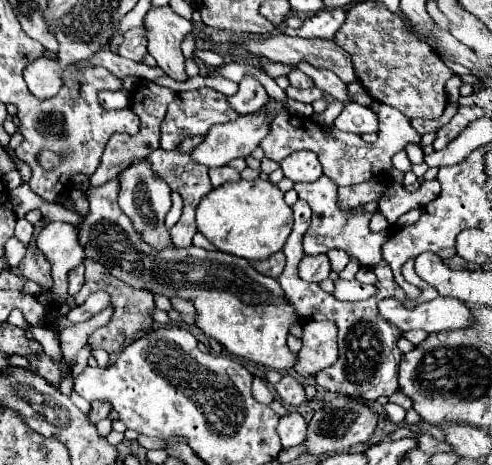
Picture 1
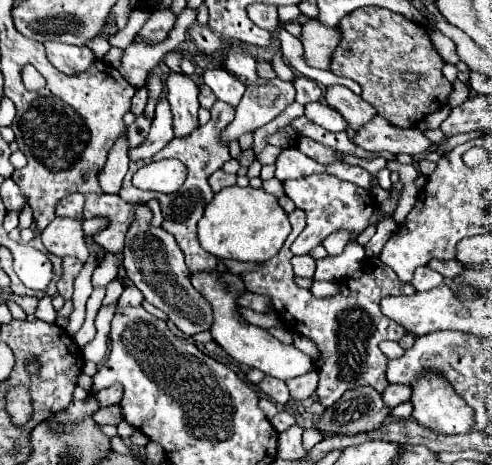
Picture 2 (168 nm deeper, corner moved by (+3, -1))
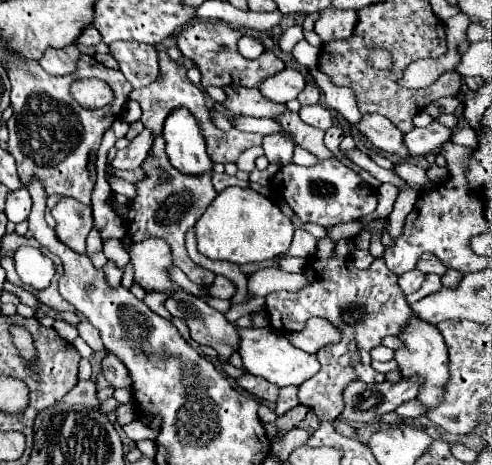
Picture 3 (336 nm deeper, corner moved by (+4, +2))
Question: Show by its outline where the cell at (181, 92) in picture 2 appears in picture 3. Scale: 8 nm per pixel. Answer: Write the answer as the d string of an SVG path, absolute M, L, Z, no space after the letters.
M177 107L167 115L163 137L167 141L167 155L175 169L189 175L201 175L205 169L211 171L205 137L189 109Z

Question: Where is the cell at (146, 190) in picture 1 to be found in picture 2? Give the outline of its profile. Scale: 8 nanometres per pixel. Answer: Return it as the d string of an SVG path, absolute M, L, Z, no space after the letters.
M138 204L134 222L126 234L124 242L124 268L128 280L144 294L144 300L154 304L156 308L164 310L168 318L186 334L194 336L212 328L212 308L202 294L190 284L190 270L184 264L184 256L174 240L166 230L150 226L150 210L146 204Z

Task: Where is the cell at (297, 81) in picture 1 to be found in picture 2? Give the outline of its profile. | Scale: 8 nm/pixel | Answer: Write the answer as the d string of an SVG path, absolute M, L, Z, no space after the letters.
M298 76L294 80L294 86L296 86L296 102L298 104L310 104L310 102L316 102L320 100L322 96L322 90L316 82L304 78L304 76Z

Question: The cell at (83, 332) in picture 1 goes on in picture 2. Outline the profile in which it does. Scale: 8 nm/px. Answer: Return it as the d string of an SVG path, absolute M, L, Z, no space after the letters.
M114 278L114 280L106 286L106 298L104 298L104 304L114 304L114 302L120 298L122 290L124 290L122 280L120 280L120 278Z

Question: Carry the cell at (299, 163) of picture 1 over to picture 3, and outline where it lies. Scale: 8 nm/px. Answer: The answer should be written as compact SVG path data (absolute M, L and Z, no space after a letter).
M267 135L265 141L263 141L263 149L265 149L265 157L271 163L277 163L277 165L285 167L293 159L295 145L283 135Z

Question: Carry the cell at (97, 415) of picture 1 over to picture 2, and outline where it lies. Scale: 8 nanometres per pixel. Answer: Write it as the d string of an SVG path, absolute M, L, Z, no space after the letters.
M112 384L110 388L98 392L96 398L98 398L98 402L100 402L100 408L118 404L118 400L122 400L122 386L120 386L120 384Z

